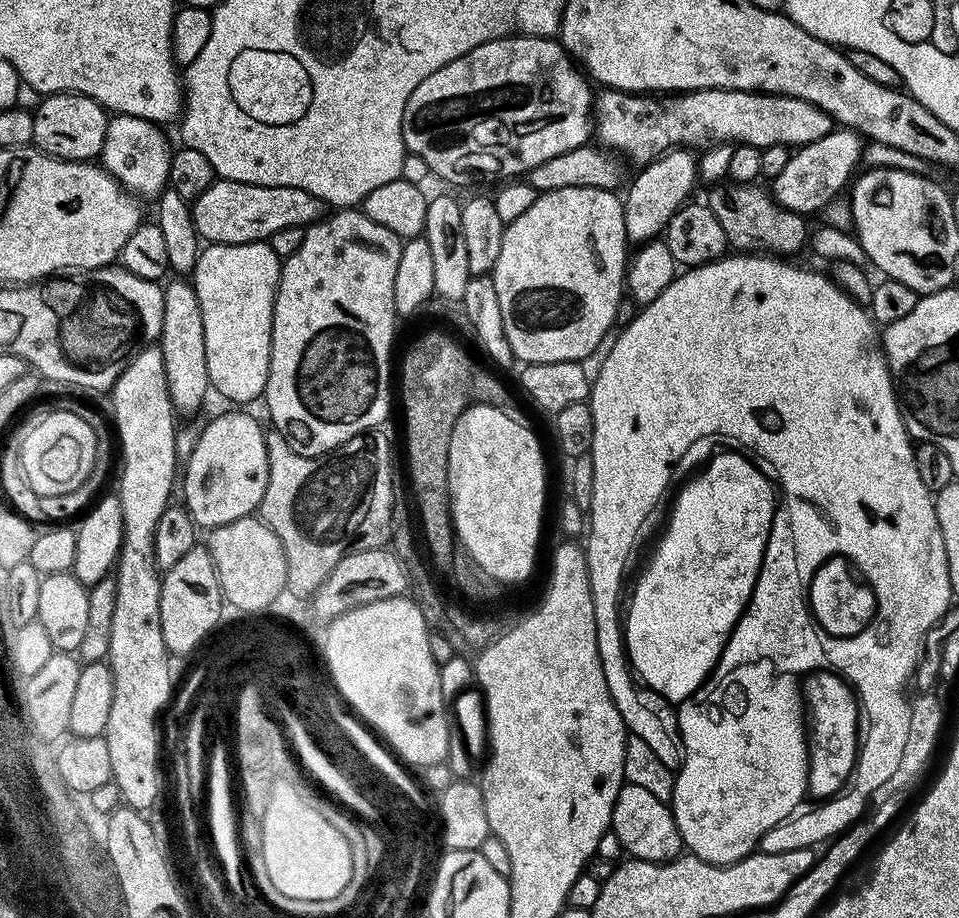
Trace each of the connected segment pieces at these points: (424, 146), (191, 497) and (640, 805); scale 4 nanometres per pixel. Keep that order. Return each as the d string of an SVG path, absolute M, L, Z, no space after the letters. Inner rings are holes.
M501 35L487 40L469 51L468 60L459 56L446 66L434 70L434 74L421 82L406 102L404 120L410 120L412 114L434 100L510 82L510 96L504 100L504 104L492 104L492 100L478 102L478 106L504 106L502 110L510 110L510 106L518 106L520 102L520 92L514 92L514 82L536 82L532 104L520 110L516 108L514 112L500 114L498 118L474 122L470 126L472 134L460 134L452 138L456 140L456 144L450 144L446 148L444 142L438 142L438 148L434 148L424 140L424 136L414 138L414 134L404 134L405 149L422 157L433 177L441 176L448 184L460 184L471 176L482 175L483 172L488 176L520 178L542 166L547 160L589 143L590 133L594 128L594 91L592 92L593 85L589 77L579 67L576 69L572 65L573 57L564 51L559 39L515 35ZM462 78L472 78L472 82Z
M232 410L236 412L224 412L221 416L216 416L204 429L200 432L200 437L196 440L196 445L192 448L192 453L188 456L188 465L183 465L182 468L182 484L184 480L184 499L182 504L187 509L189 515L192 516L192 521L197 529L211 530L218 526L226 526L230 522L234 522L238 518L243 516L253 515L259 509L262 498L266 494L266 486L268 485L268 441L266 439L265 429L260 429L260 424L252 416L247 416L247 411L244 410Z
M625 783L621 788L614 802L610 830L618 834L618 842L622 842L625 853L638 860L662 864L676 859L682 852L680 831L672 816L671 807L665 801L654 798L654 794L650 794L650 790L643 786Z

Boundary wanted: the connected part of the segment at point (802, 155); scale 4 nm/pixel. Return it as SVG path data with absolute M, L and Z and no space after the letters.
M836 128L813 143L801 145L789 157L788 162L782 168L782 172L771 181L770 194L772 198L785 211L797 214L809 214L808 212L826 205L844 186L846 188L851 181L855 173L854 166L860 158L861 142L863 143L861 137L852 129Z

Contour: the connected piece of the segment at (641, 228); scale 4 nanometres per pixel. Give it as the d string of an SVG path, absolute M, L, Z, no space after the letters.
M669 150L641 167L644 169L628 188L628 197L625 195L622 200L626 234L633 245L641 246L655 241L667 229L673 216L691 197L688 195L692 187L698 184L697 163L697 157L691 151Z

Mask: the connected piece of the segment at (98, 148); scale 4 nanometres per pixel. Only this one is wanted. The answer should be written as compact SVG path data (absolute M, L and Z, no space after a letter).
M79 92L48 94L37 106L32 116L35 147L58 160L91 161L104 150L104 135L108 129L109 113L93 96L82 96Z

